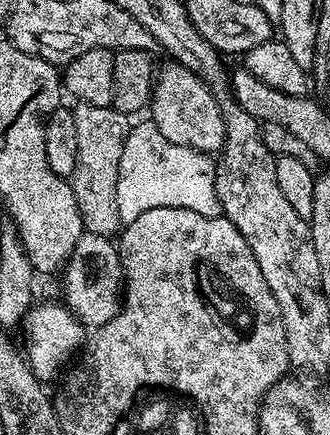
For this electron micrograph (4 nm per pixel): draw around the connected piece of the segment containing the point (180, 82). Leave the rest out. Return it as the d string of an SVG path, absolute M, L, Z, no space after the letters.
M168 62L163 69L159 69L156 76L150 103L150 120L156 125L166 140L174 144L190 147L202 153L216 154L224 146L224 122L221 108L217 104L212 91L197 76L183 64Z

